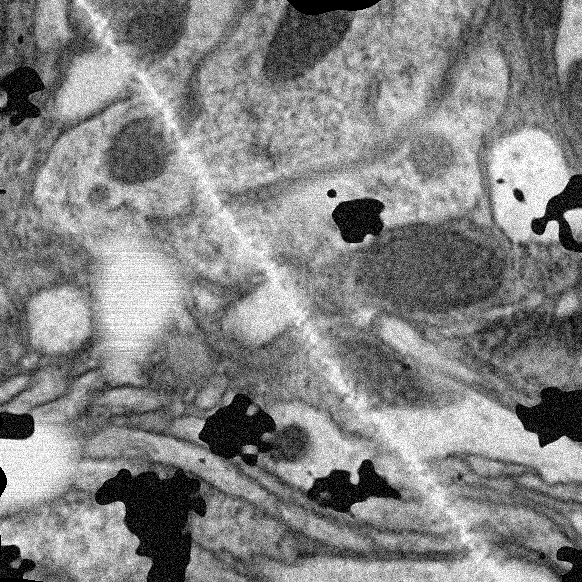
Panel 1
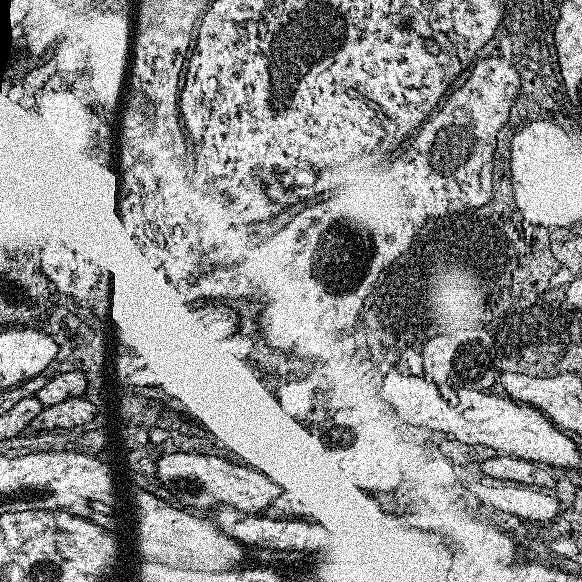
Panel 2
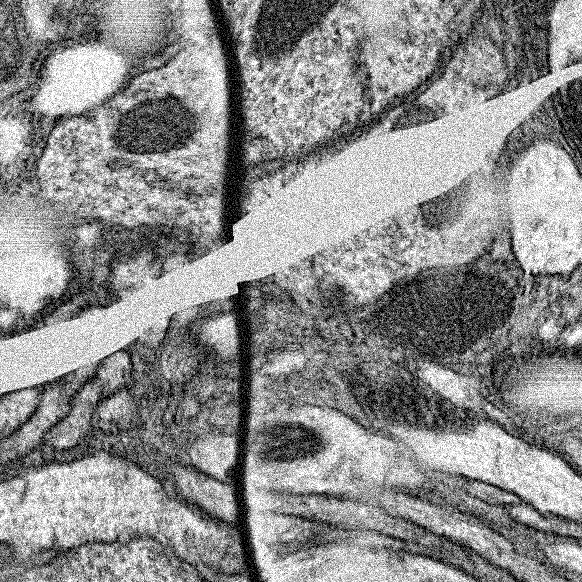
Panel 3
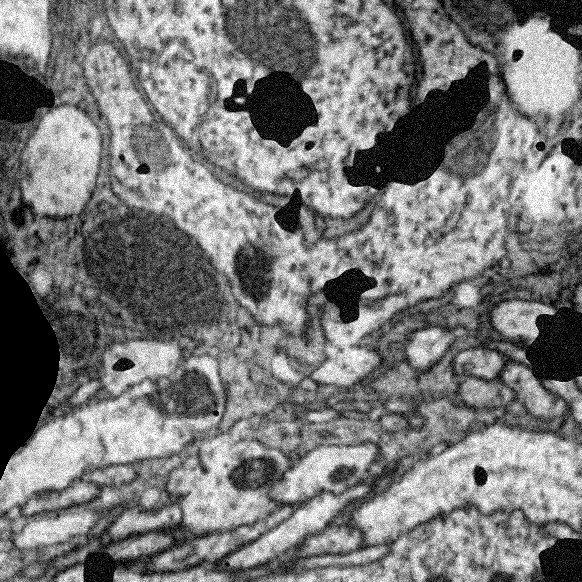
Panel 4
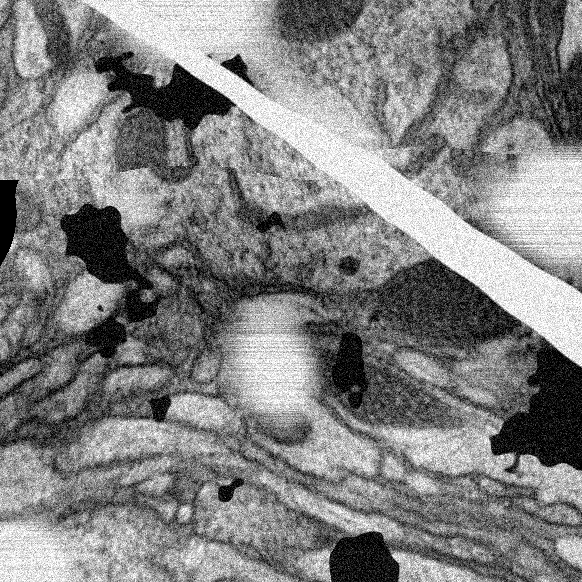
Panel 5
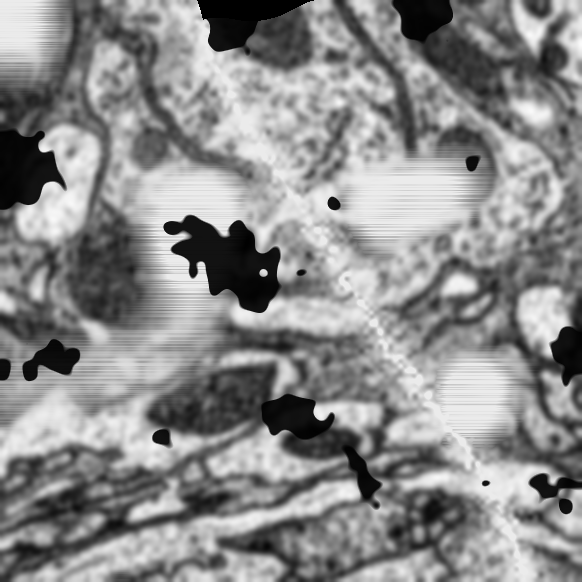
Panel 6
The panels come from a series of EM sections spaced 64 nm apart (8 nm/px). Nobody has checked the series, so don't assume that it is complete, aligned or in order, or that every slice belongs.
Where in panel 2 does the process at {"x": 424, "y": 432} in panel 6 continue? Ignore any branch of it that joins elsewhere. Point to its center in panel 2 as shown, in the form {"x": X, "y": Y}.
{"x": 200, "y": 479}

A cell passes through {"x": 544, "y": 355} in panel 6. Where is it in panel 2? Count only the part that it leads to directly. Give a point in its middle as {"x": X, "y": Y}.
{"x": 15, "y": 357}

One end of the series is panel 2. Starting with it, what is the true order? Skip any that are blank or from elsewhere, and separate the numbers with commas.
2, 4, 3, 1, 5, 6

